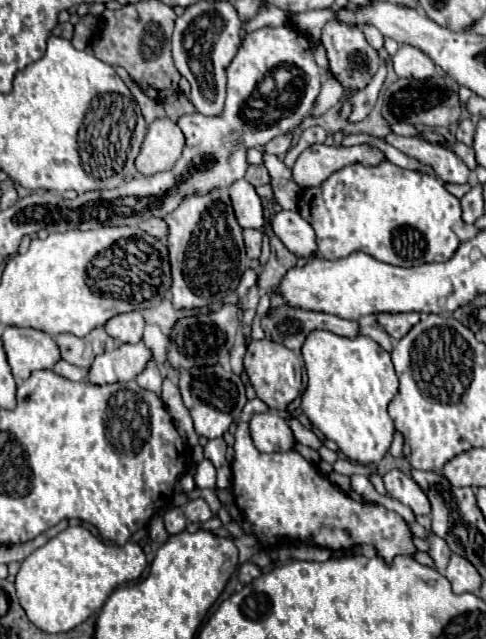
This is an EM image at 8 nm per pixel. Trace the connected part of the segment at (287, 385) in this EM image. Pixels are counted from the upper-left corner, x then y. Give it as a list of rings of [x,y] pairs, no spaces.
[[[261,339],[261,341],[249,341],[247,353],[243,357],[243,369],[257,393],[257,397],[271,409],[271,411],[285,411],[291,401],[295,401],[301,395],[301,363],[281,343],[275,343],[271,339]]]

